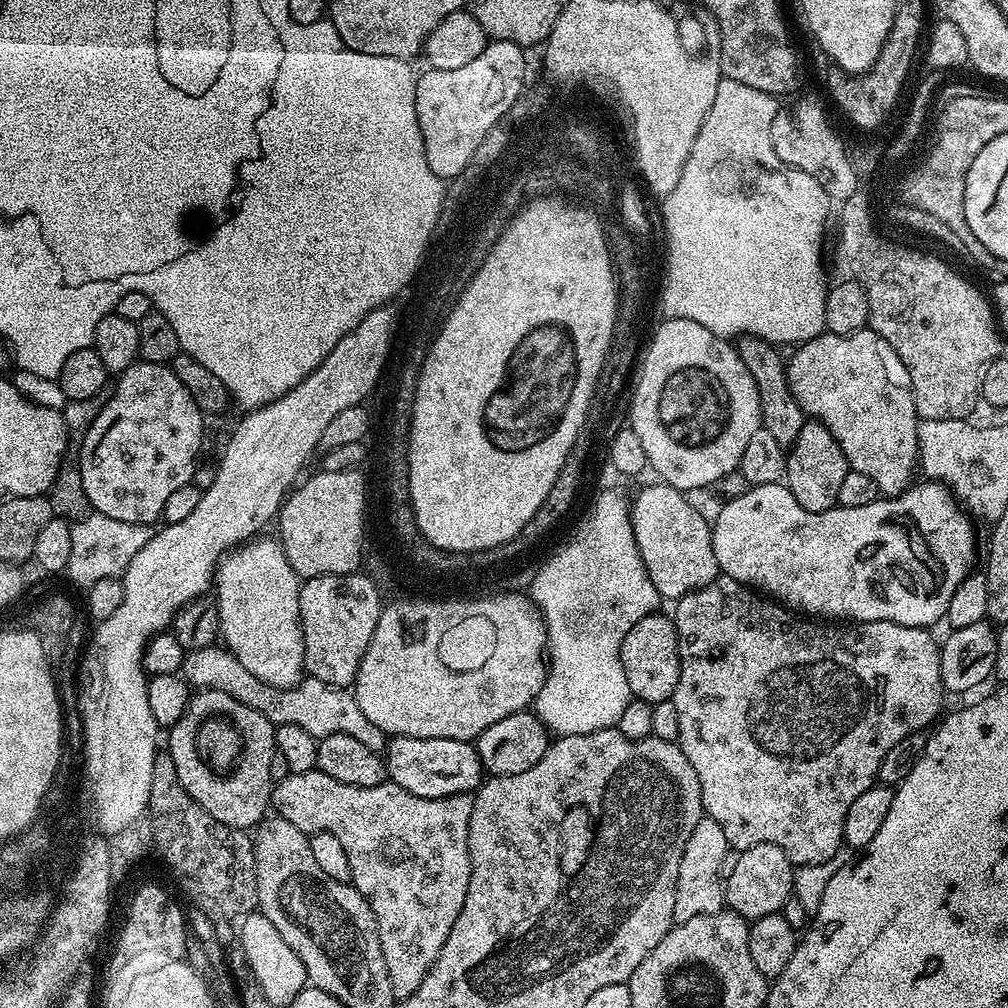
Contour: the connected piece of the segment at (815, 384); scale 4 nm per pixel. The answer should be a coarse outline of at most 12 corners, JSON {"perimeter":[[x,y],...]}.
{"perimeter":[[871,327],[786,360],[805,417],[899,496],[918,468],[908,371]]}

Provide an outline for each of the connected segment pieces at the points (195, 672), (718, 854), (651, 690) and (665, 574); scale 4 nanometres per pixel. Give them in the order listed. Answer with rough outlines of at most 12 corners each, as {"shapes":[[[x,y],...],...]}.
{"shapes":[[[227,647],[194,648],[182,675],[271,724],[350,734],[383,753],[386,734],[351,691],[311,678],[254,678]],[[707,814],[678,862],[676,924],[725,911],[730,849]],[[673,617],[626,634],[622,670],[633,697],[672,699],[680,677]],[[679,488],[630,500],[646,574],[669,602],[721,575],[712,524]]]}

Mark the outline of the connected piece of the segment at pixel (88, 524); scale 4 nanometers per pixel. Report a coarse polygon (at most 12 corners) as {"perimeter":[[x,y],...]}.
{"perimeter":[[100,513],[72,524],[67,575],[81,588],[119,577],[151,525]]}

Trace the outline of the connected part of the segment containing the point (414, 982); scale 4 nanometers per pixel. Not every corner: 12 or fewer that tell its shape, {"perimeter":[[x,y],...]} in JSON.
{"perimeter":[[275,781],[271,807],[334,834],[414,994],[470,886],[473,797]]}

